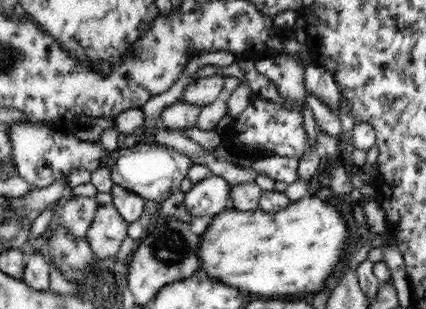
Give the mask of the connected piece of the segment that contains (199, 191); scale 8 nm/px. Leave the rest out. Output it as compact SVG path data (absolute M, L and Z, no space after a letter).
M208 175L184 192L183 204L190 217L209 217L231 205L229 184L222 177Z

